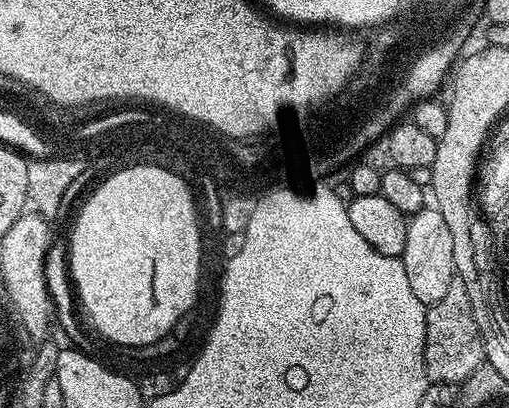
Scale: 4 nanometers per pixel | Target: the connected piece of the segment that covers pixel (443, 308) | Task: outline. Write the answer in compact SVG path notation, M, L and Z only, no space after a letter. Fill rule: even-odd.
M455 278L447 286L447 294L439 302L425 309L425 369L427 378L435 384L461 386L477 367L486 363L484 344L481 341L479 325L471 298L461 278Z

